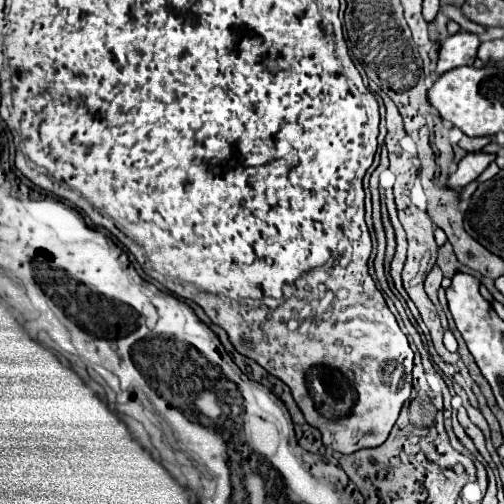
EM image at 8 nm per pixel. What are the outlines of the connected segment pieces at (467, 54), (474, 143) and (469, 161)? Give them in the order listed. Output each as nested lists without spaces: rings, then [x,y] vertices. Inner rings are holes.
[[[459,31],[455,35],[449,35],[443,43],[441,43],[441,51],[439,51],[439,61],[437,61],[437,75],[455,69],[455,67],[463,67],[463,65],[473,65],[475,57],[477,57],[477,49],[479,49],[481,41],[475,33],[469,31]]]
[[[463,135],[459,141],[459,147],[465,151],[479,151],[489,143],[489,137],[467,137]]]
[[[467,153],[459,165],[457,171],[453,171],[449,175],[449,187],[465,187],[471,181],[475,181],[485,167],[495,159],[495,155],[487,155],[487,153]]]

